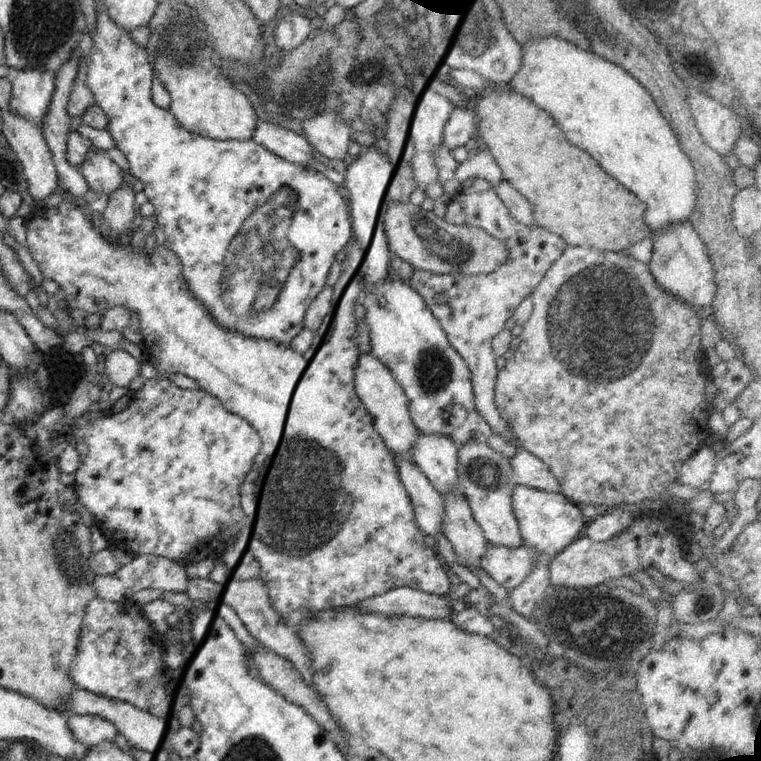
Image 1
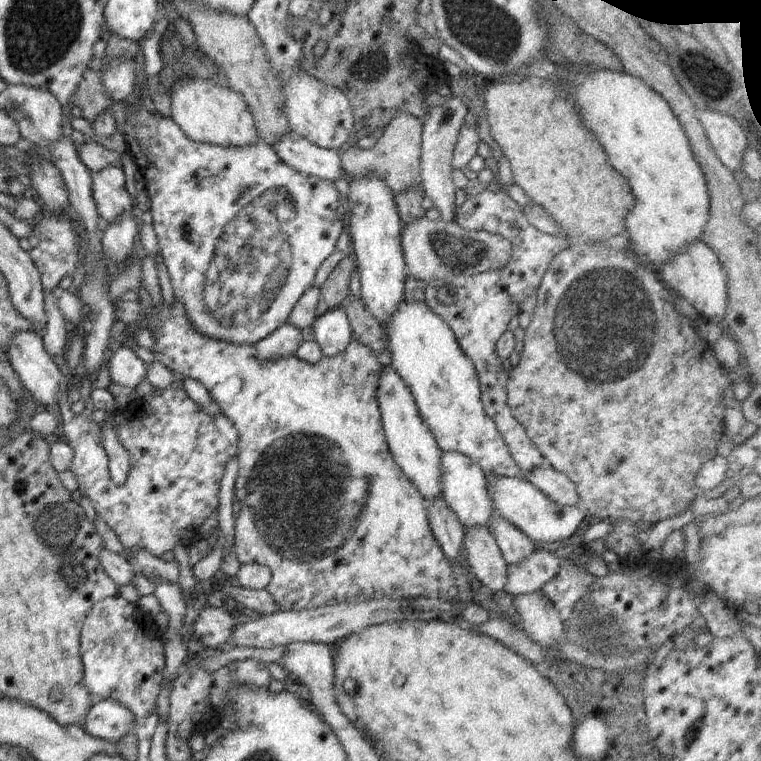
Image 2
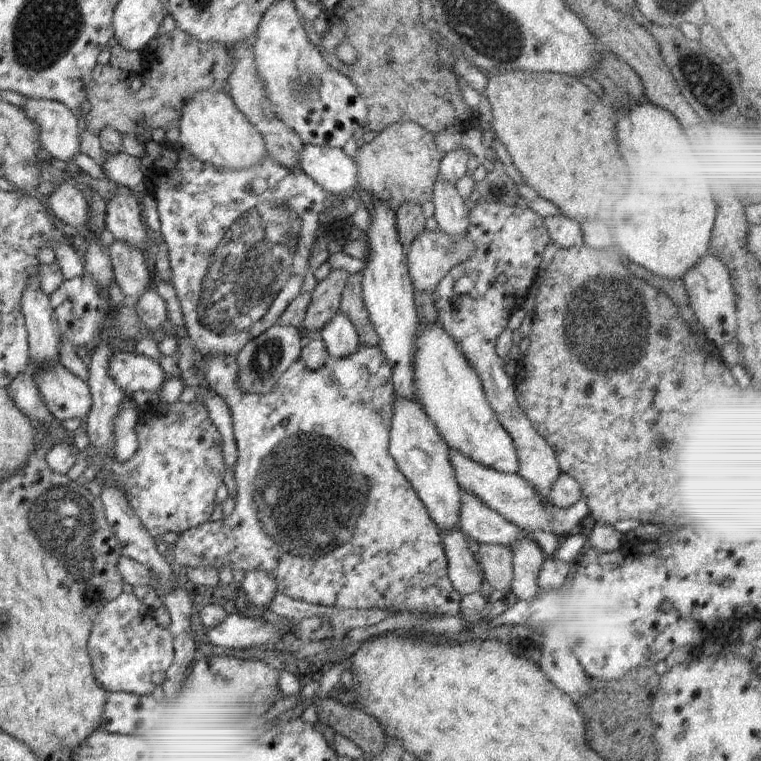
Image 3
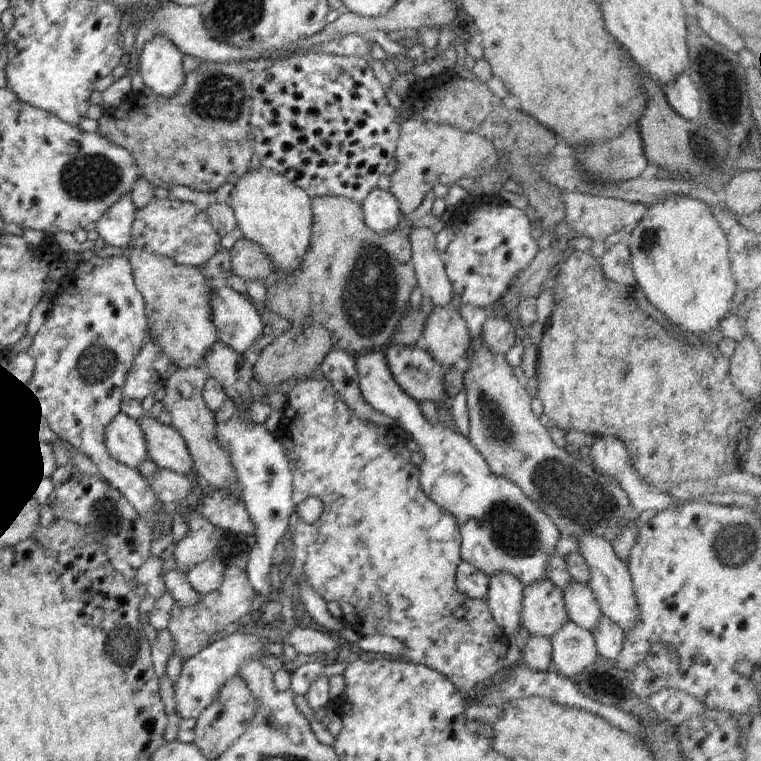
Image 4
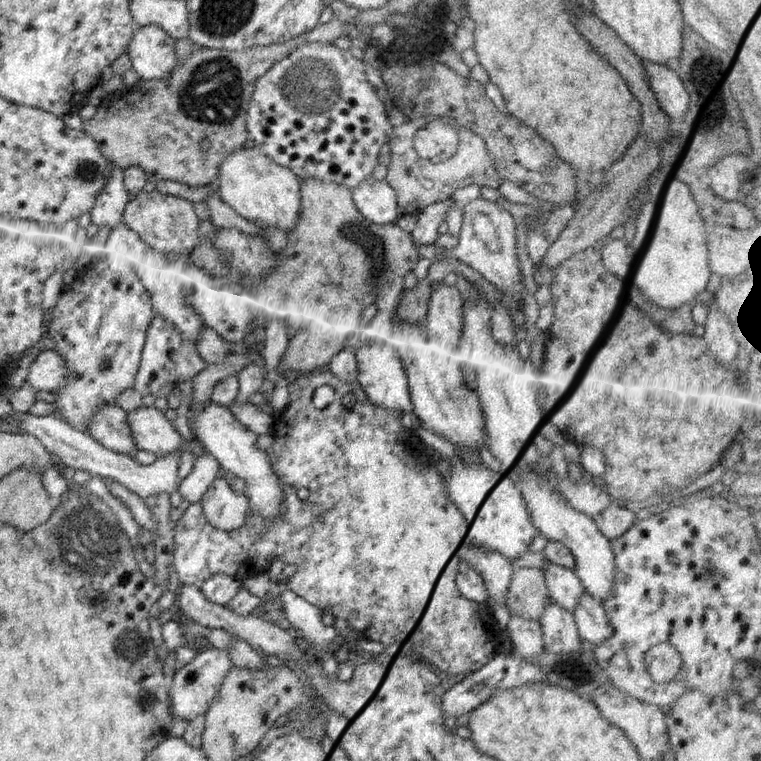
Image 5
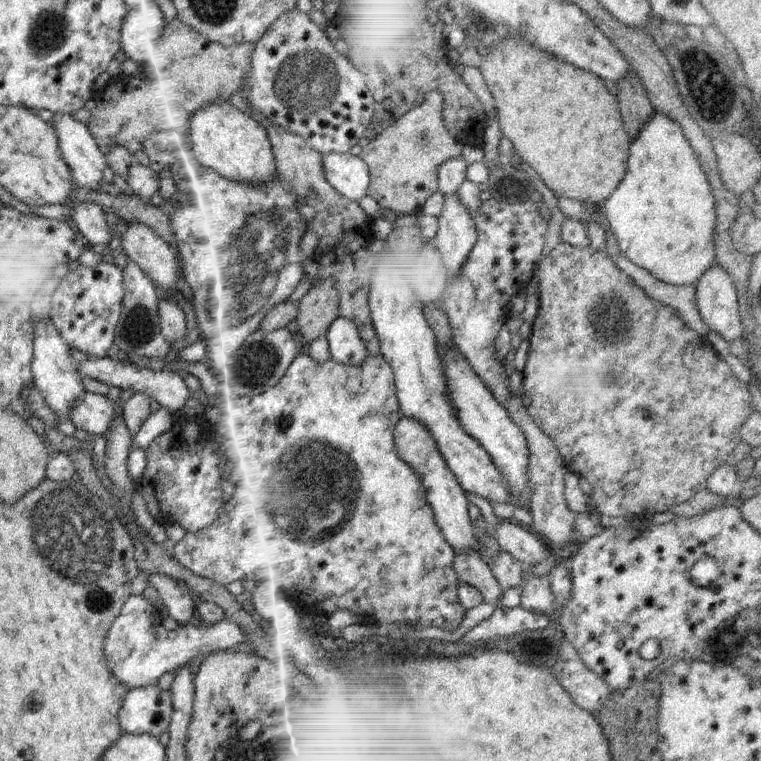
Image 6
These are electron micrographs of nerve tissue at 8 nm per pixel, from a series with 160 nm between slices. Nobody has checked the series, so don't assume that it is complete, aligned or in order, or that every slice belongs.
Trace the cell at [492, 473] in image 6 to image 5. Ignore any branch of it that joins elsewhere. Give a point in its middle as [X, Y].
[444, 404]

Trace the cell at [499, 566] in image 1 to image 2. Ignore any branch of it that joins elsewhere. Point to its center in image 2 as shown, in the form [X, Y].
[541, 567]

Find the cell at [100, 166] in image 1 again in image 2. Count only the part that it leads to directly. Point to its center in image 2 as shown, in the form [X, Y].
[112, 200]

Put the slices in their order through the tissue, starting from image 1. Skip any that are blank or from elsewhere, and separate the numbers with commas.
1, 2, 3, 6, 5, 4

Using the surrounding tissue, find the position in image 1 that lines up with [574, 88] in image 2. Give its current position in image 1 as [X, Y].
[566, 85]

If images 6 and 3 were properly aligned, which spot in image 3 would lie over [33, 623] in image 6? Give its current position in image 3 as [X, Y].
[32, 619]

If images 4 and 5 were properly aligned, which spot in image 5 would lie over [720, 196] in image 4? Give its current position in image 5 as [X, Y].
[703, 188]

